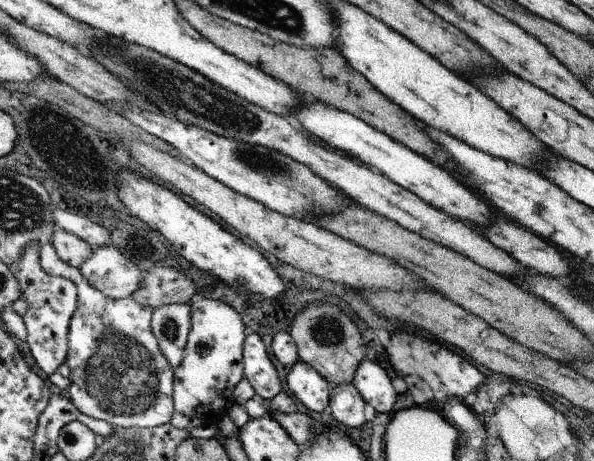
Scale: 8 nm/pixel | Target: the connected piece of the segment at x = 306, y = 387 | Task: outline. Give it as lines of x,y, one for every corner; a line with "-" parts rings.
299,360
291,366
286,384
288,393
308,410
322,412
329,405
328,380
304,361

